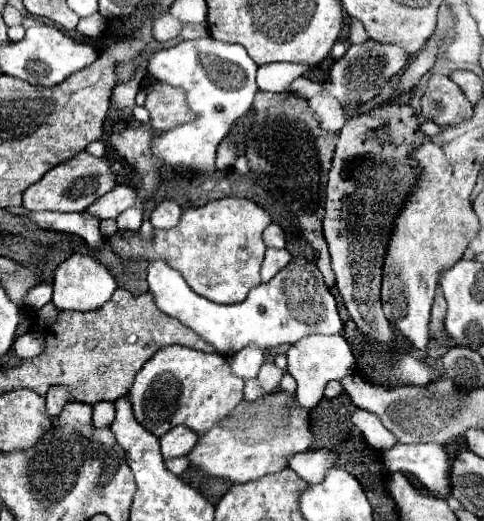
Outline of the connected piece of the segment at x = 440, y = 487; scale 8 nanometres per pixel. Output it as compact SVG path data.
M396 444L392 450L382 454L384 468L388 472L410 472L422 486L434 496L450 496L450 468L452 462L448 452L440 444Z

